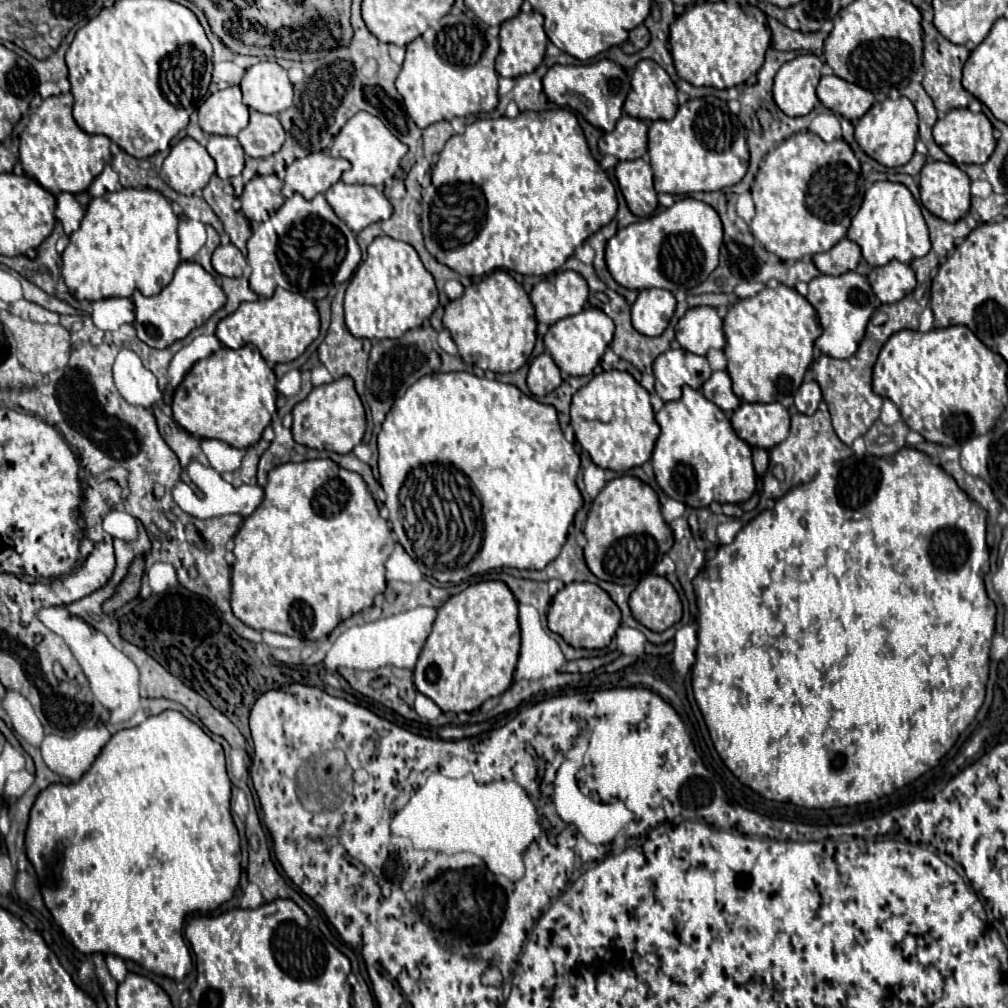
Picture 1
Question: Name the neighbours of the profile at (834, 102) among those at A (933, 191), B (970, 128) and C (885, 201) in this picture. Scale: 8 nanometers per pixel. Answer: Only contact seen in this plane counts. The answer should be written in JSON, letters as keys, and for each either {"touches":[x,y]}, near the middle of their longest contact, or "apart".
{"A":"apart","B":"apart","C":"apart"}

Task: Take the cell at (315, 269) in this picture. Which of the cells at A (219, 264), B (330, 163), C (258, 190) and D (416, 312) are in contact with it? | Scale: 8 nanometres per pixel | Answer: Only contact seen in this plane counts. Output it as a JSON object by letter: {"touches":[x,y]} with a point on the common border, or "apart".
{"A":{"touches":[247,265]},"B":{"touches":[304,197]},"C":{"touches":[272,214]},"D":{"touches":[354,271]}}

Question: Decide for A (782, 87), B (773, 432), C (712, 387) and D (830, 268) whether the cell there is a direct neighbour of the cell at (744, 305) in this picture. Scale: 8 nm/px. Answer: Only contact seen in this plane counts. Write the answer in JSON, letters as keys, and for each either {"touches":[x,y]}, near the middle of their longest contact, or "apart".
{"A":"apart","B":{"touches":[762,402]},"C":{"touches":[731,386]},"D":"apart"}

